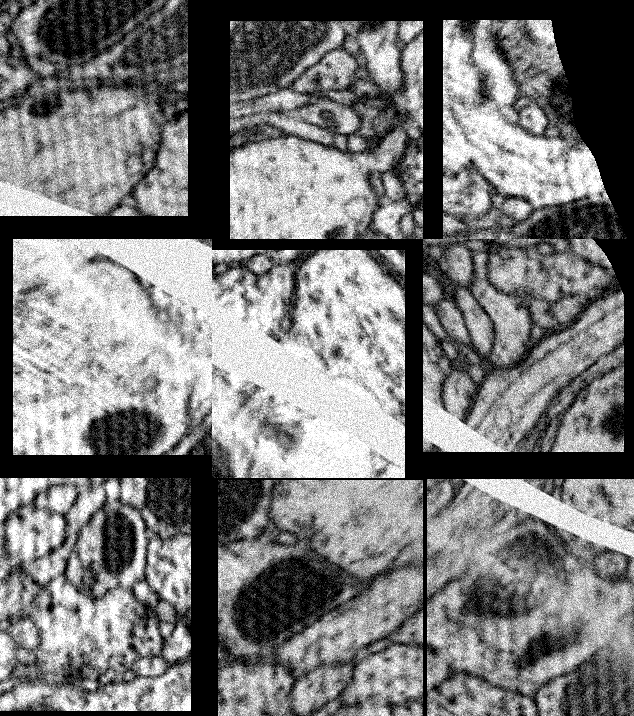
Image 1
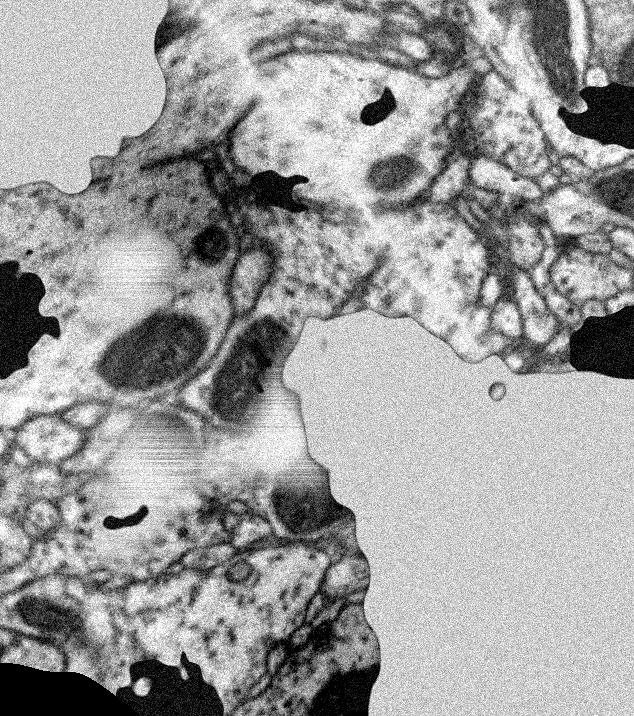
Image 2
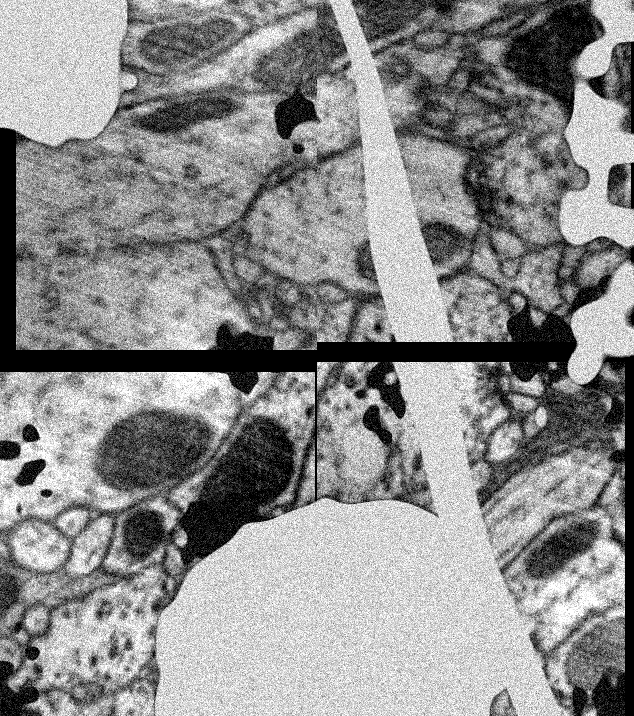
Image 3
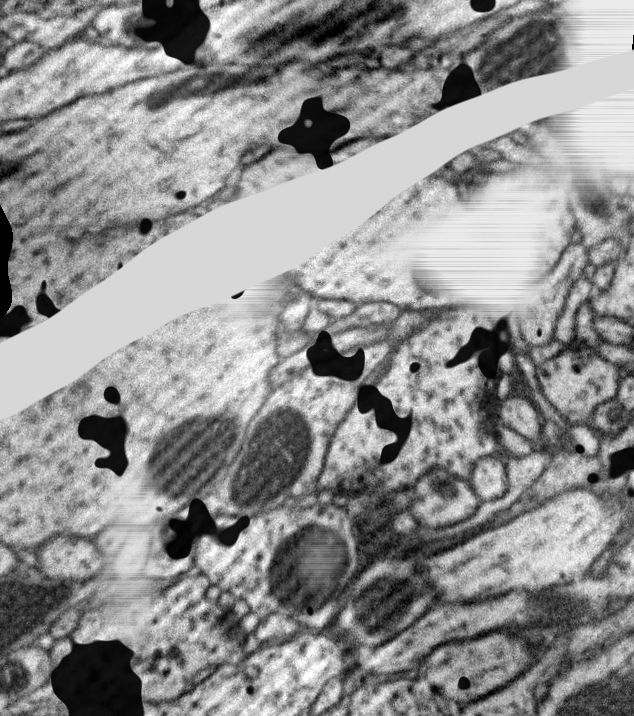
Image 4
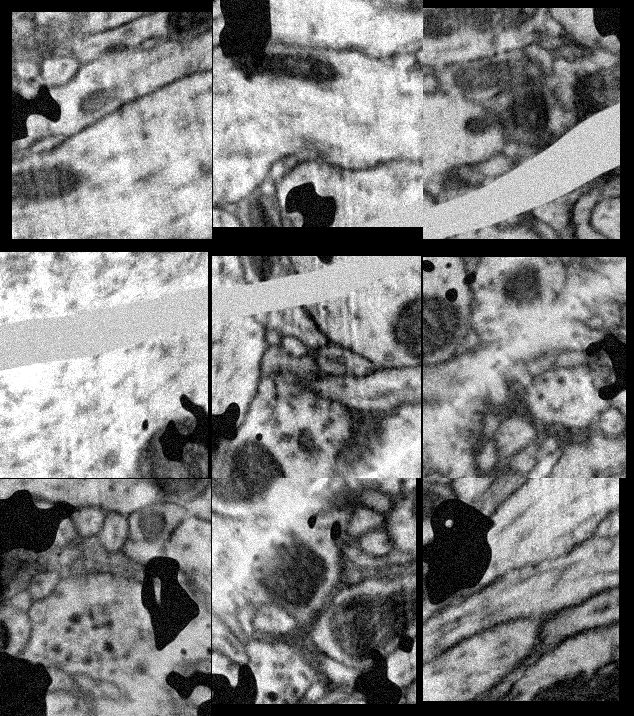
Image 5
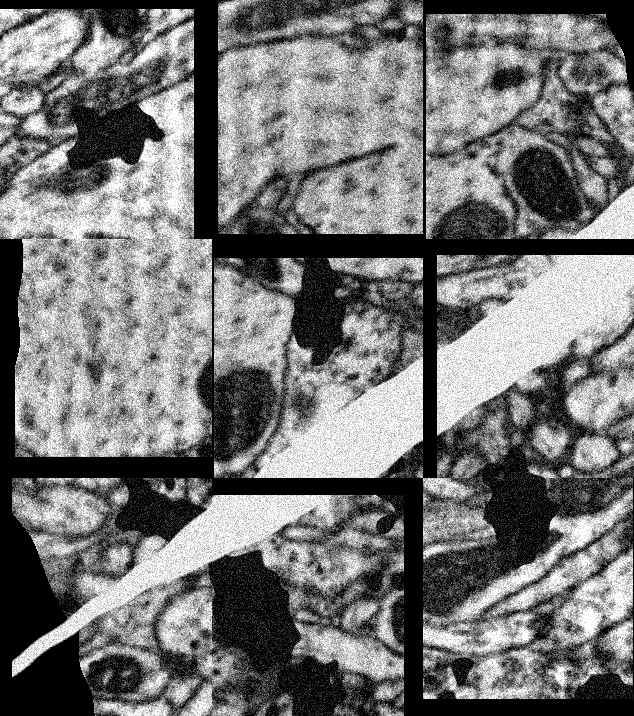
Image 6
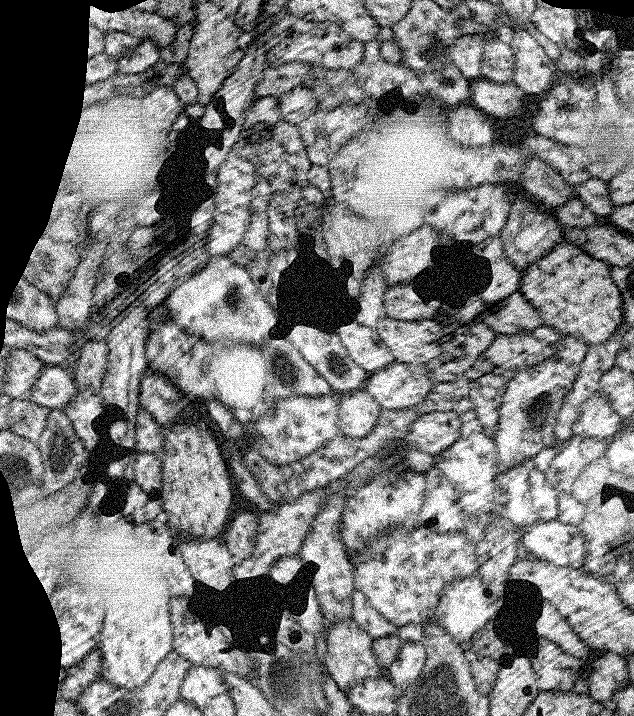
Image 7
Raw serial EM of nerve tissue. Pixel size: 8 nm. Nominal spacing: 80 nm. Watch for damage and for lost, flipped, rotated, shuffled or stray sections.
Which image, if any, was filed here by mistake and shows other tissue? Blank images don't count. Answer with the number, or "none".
7

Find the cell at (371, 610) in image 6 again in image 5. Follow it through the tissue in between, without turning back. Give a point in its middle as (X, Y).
(273, 620)

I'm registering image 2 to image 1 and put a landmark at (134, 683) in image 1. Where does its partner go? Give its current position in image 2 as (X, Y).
(180, 573)

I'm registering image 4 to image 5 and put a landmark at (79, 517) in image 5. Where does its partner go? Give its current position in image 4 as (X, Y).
(96, 541)

